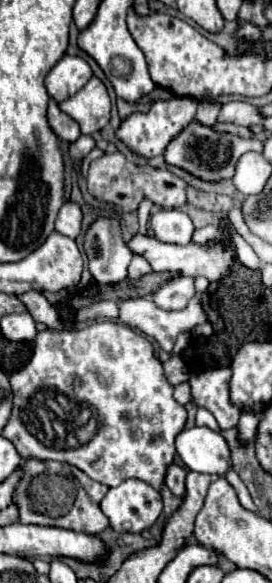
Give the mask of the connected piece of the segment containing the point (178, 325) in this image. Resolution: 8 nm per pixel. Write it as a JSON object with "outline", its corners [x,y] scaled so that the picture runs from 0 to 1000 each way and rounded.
{"outline":[[[728,479],[728,482],[721,482],[721,496],[728,496],[721,509],[684,523],[684,530],[662,530],[662,533],[610,533],[610,530],[588,530],[588,527],[566,520],[559,506],[544,506],[544,509],[456,513],[456,516],[434,520],[434,530],[441,530],[441,551],[463,554],[463,557],[478,557],[485,564],[522,568],[529,575],[566,578],[610,605],[632,605],[640,585],[647,585],[647,578],[654,578],[662,571],[676,571],[676,568],[706,568],[728,554],[750,554],[750,551],[757,551],[757,537],[750,537],[743,520],[735,520],[735,506],[757,499],[757,479]]]}

